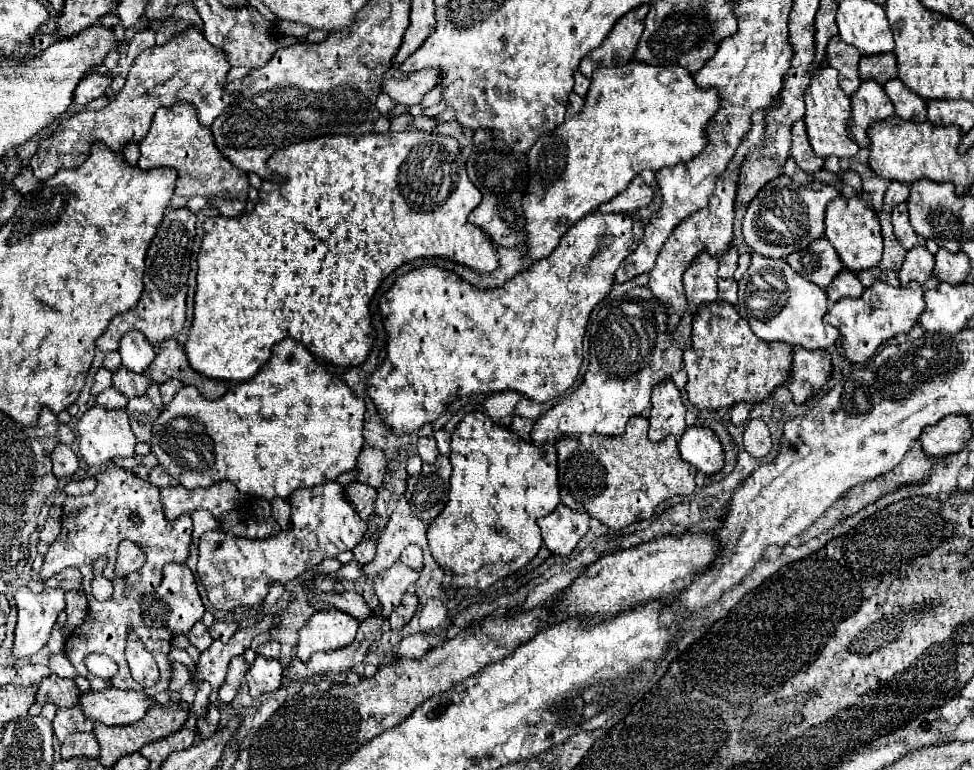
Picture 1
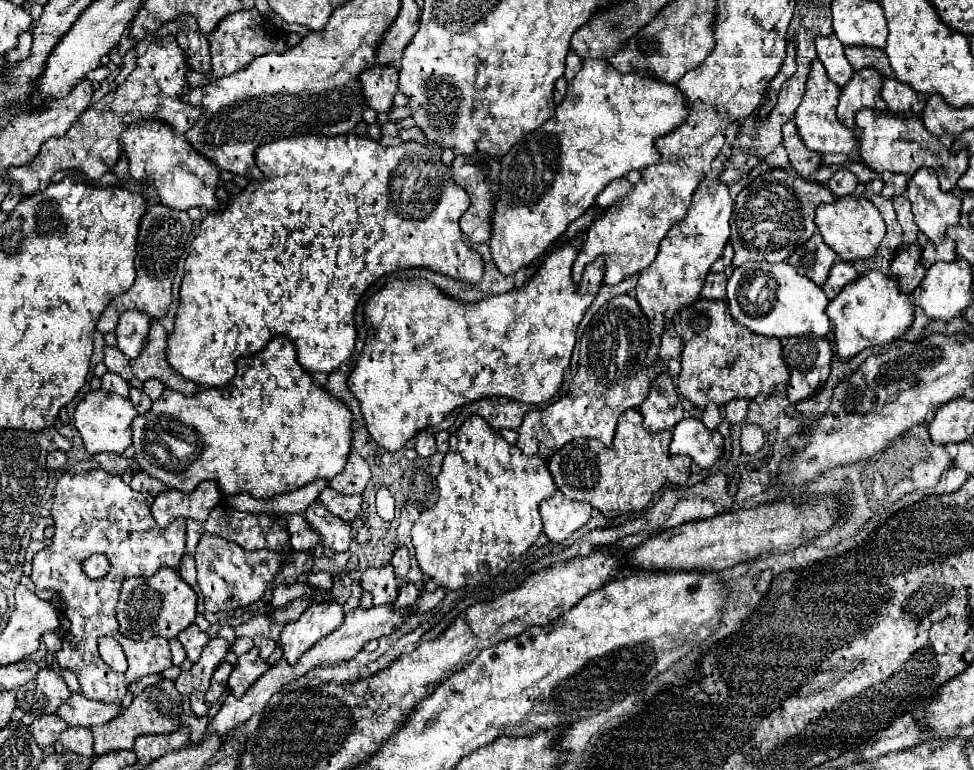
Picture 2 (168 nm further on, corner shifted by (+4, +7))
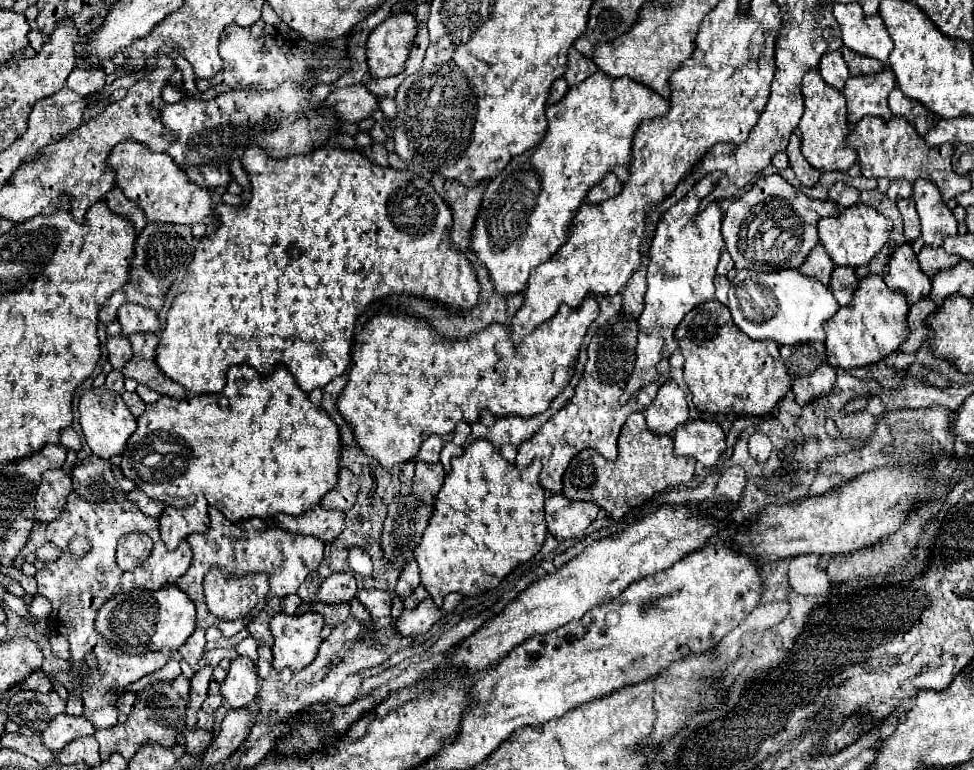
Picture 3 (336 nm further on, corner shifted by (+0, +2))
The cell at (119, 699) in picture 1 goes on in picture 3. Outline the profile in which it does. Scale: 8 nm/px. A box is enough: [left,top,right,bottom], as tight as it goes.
[42,714,96,752]

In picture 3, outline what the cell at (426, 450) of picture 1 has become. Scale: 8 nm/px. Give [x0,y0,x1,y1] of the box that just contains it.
[416,434,442,464]

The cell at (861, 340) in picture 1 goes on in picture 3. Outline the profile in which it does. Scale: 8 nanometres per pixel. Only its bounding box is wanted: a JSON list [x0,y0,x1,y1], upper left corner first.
[826,276,910,370]

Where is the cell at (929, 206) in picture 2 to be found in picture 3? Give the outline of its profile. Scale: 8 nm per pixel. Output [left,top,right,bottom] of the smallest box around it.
[912,180,958,248]

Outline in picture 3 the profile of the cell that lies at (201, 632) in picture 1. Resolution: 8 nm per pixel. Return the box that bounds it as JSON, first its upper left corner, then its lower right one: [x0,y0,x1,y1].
[180,628,206,670]

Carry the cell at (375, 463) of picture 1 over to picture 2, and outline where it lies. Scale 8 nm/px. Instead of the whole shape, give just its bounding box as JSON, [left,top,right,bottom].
[328,453,370,495]

